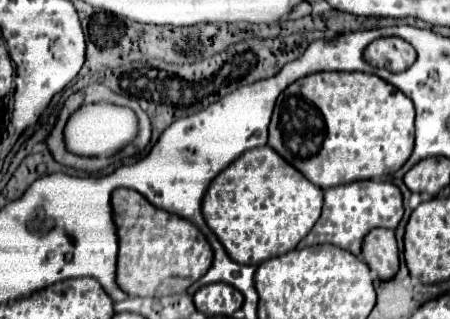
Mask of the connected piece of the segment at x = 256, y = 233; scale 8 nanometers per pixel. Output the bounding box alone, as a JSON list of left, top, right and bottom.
[204,145,322,265]

